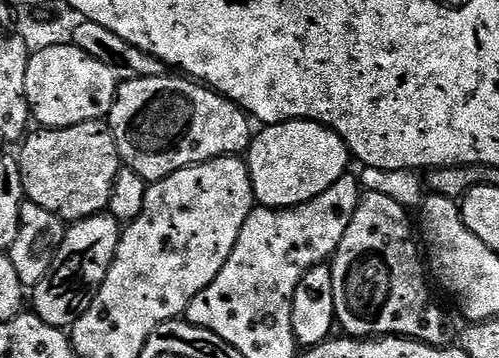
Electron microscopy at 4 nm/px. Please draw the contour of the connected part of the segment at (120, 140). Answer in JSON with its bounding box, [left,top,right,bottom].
[109,75,253,183]

